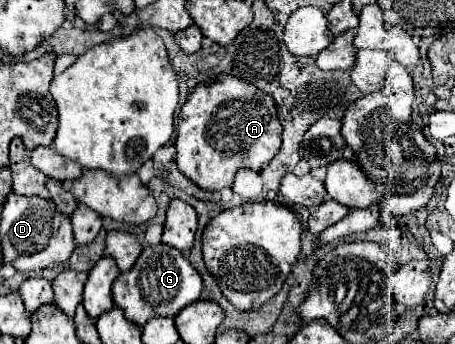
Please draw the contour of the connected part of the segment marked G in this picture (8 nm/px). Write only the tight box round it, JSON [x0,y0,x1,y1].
[113,243,203,325]

